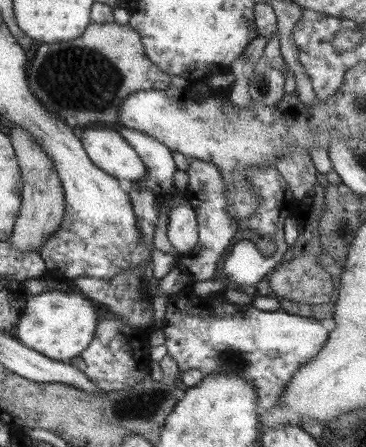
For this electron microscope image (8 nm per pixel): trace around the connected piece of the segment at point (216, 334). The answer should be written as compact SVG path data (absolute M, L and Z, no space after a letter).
M191 284L177 293L166 295L166 313L162 331L166 336L163 344L167 348L167 355L172 356L181 373L188 368L196 368L205 376L220 375L223 373L235 373L248 382L257 397L257 414L264 415L266 412L277 410L282 407L281 399L287 390L292 377L304 364L308 364L316 354L323 350L329 328L325 322L314 318L306 310L276 310L264 311L254 306L240 306L230 304L222 298L224 293L209 294L204 297L197 295Z

